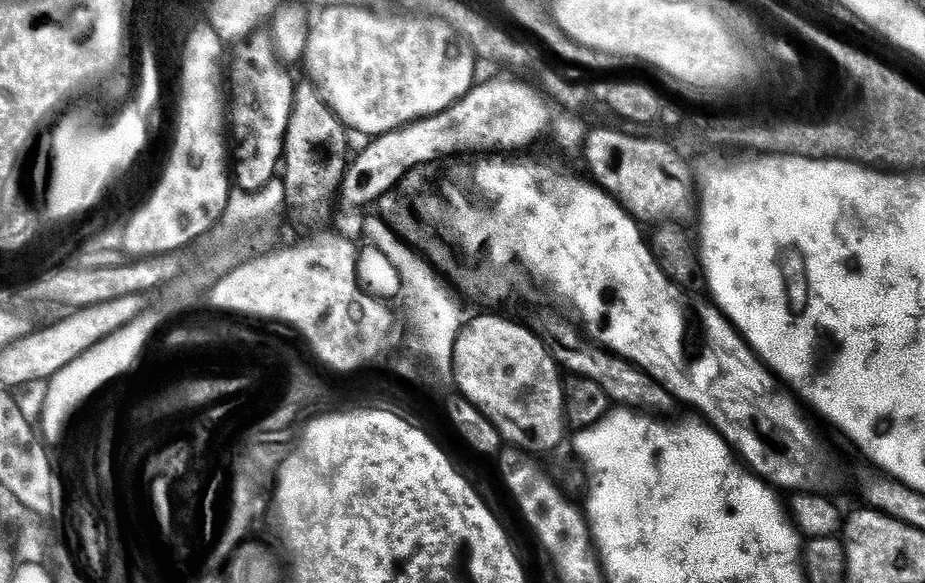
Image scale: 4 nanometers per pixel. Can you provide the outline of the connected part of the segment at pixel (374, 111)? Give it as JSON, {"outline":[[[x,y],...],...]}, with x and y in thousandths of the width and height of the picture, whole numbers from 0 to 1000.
{"outline":[[[369,3],[362,10],[351,12],[345,22],[347,27],[336,36],[326,110],[333,115],[333,130],[344,148],[356,184],[382,228],[390,226],[394,237],[405,237],[425,226],[427,220],[438,220],[450,206],[482,189],[511,151],[517,103],[509,87],[493,89],[494,84],[488,79],[480,89],[437,89],[437,69],[428,69],[427,38],[411,41],[415,62],[419,62],[419,96],[415,96],[415,69],[402,69],[402,55],[398,55],[398,48],[406,48],[408,22],[397,12],[381,12]]]}

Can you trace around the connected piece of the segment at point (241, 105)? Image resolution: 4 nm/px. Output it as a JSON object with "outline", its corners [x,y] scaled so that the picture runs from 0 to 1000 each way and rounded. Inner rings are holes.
{"outline":[[[280,65],[274,67],[269,75],[258,77],[253,99],[253,117],[251,120],[251,148],[253,151],[253,175],[249,178],[249,199],[253,202],[255,213],[253,237],[257,247],[251,261],[251,305],[259,324],[276,333],[284,328],[293,316],[299,300],[302,285],[306,273],[307,237],[310,226],[312,202],[318,172],[319,136],[316,137],[315,125],[307,122],[304,130],[285,130],[285,144],[277,144],[277,96],[291,96],[295,89],[295,81],[291,70],[283,72]]]}

